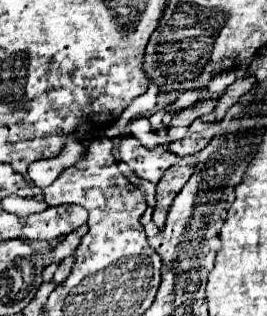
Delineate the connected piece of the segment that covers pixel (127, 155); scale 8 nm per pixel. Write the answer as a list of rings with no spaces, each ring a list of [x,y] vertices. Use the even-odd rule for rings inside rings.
[[[131,135],[119,139],[119,153],[121,161],[125,161],[141,179],[151,183],[157,183],[163,173],[177,161],[177,155],[173,155],[165,145],[147,149]]]

